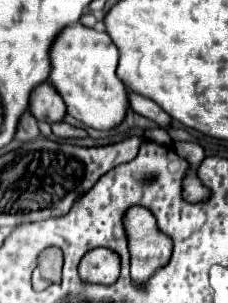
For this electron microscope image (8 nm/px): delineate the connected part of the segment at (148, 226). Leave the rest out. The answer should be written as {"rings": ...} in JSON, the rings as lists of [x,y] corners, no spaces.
{"rings":[[[129,207],[123,223],[129,239],[131,277],[135,283],[147,281],[151,273],[169,263],[173,241],[165,233],[157,231],[157,219],[147,207]]]}

